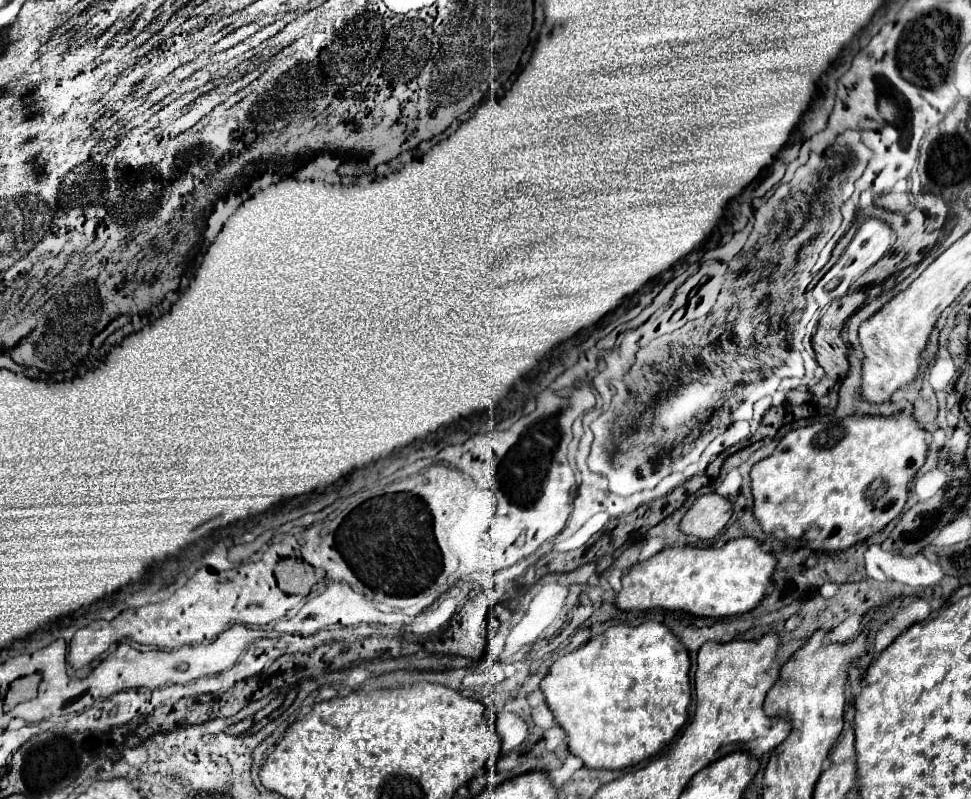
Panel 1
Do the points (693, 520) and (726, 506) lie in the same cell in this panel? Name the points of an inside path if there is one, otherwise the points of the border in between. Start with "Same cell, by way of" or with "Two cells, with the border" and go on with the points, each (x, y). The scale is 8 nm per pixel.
Same cell, by way of (709, 517)

